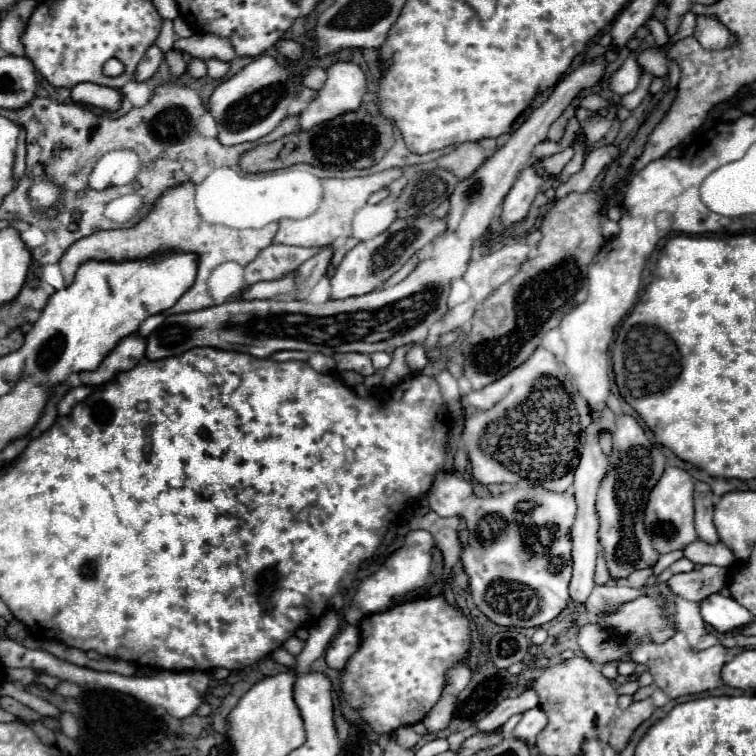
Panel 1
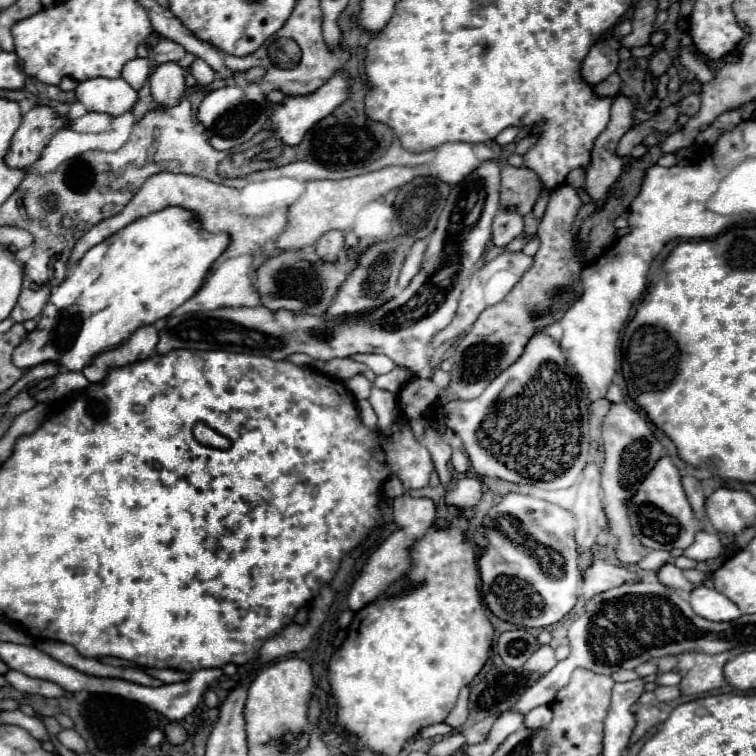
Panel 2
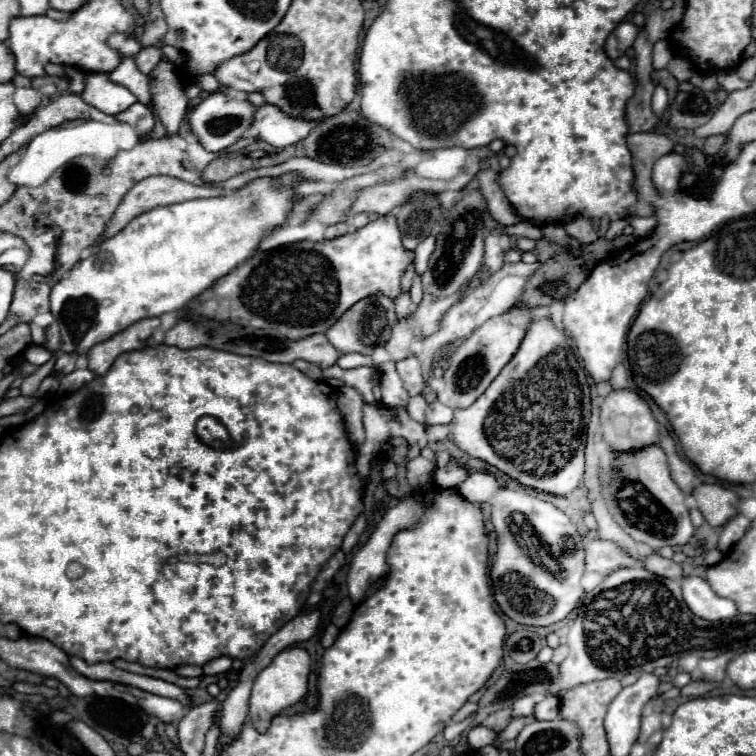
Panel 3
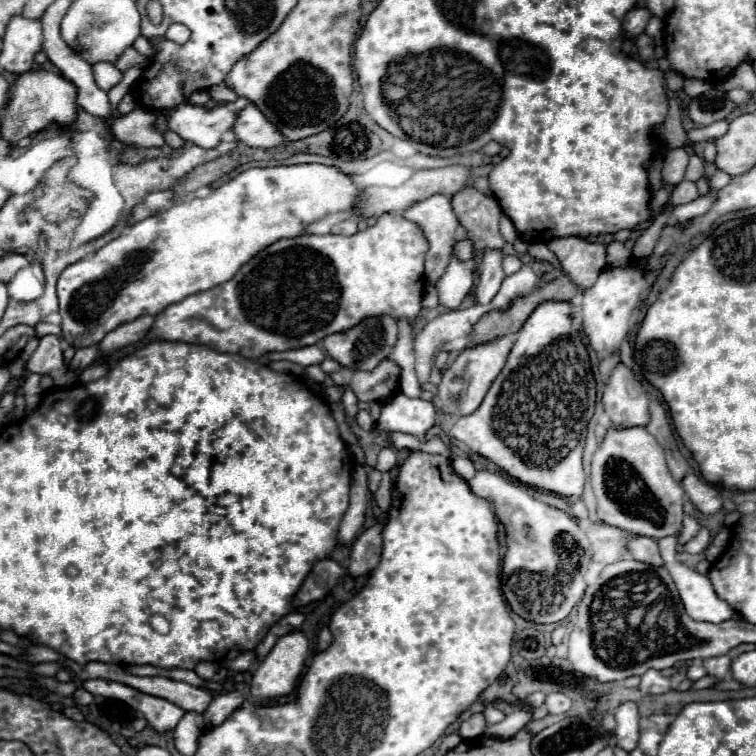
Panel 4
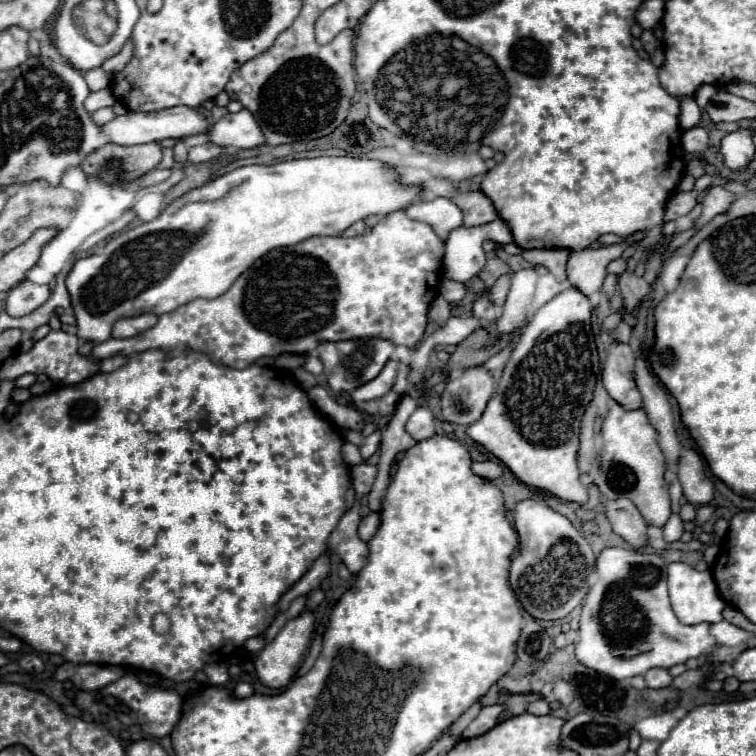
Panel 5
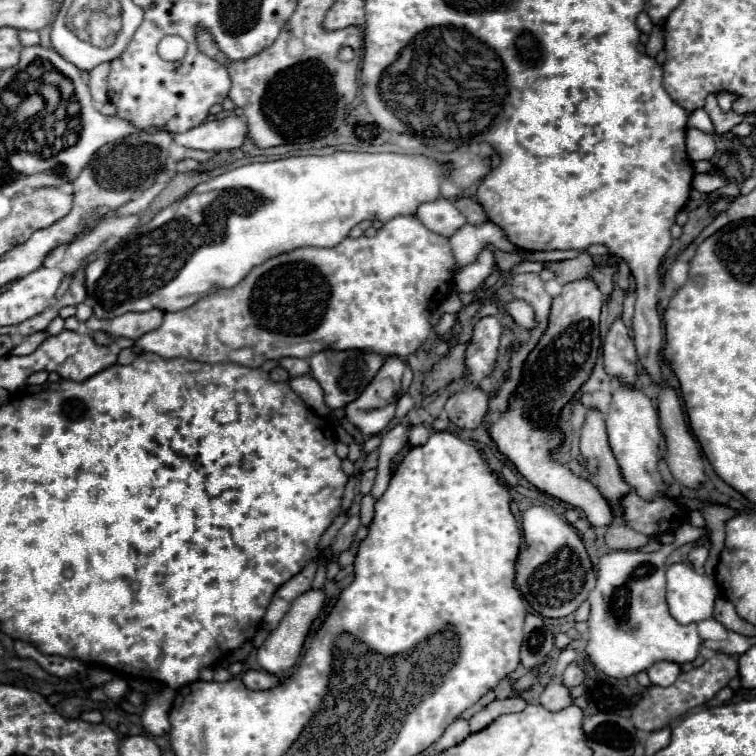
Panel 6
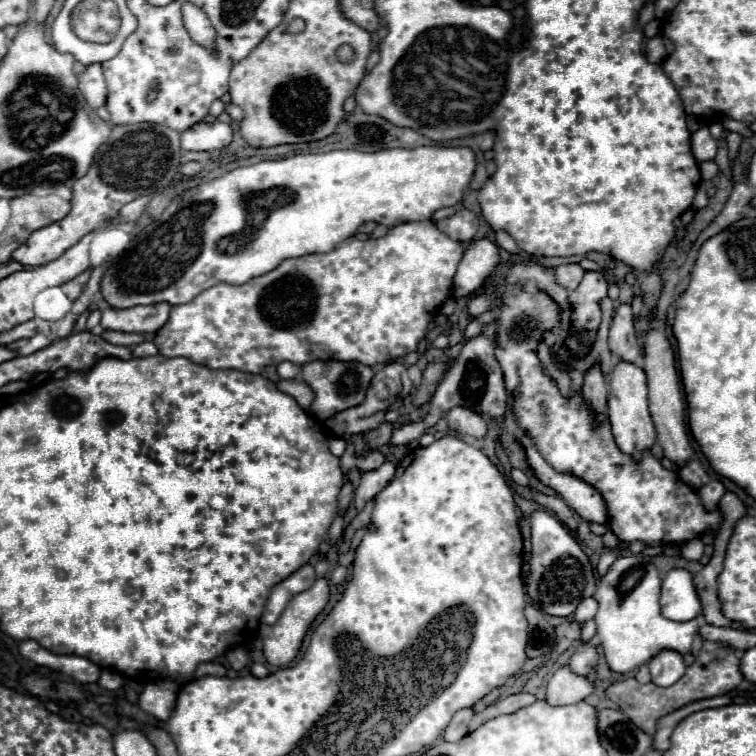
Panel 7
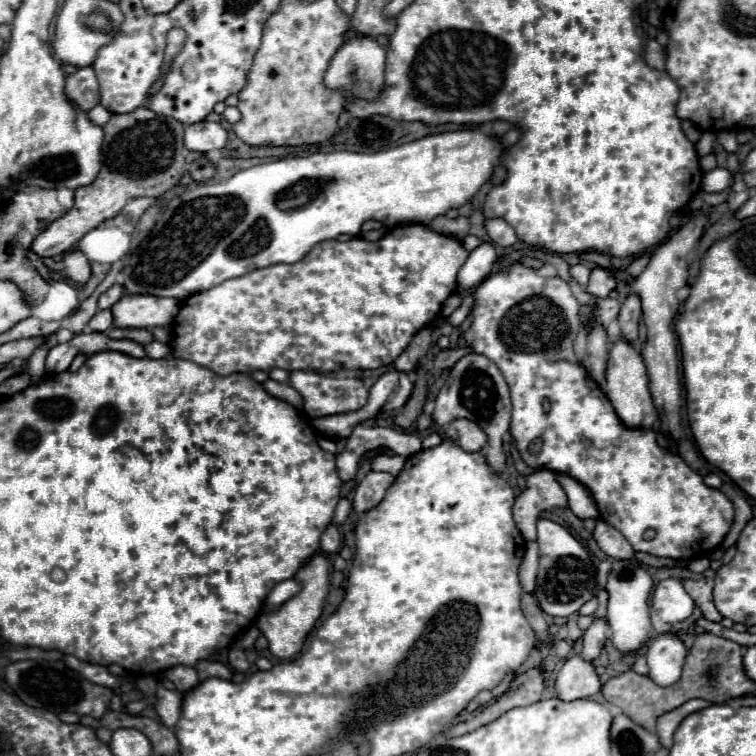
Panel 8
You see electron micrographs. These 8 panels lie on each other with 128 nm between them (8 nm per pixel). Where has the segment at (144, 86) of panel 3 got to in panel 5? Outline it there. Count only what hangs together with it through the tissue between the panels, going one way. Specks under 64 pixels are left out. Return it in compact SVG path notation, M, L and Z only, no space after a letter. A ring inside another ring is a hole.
M92 68L92 70L84 72L84 78L86 78L86 84L92 92L108 88L112 82L112 74L106 74L102 68Z

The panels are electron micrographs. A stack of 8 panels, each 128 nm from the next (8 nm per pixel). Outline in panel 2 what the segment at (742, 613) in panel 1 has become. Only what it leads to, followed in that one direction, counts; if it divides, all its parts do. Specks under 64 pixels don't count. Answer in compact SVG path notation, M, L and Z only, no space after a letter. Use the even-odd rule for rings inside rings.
M704 584L696 586L688 598L690 598L692 610L706 620L728 622L728 620L736 620L736 616L742 616L736 604L732 604L732 600L716 592L712 586L704 586Z

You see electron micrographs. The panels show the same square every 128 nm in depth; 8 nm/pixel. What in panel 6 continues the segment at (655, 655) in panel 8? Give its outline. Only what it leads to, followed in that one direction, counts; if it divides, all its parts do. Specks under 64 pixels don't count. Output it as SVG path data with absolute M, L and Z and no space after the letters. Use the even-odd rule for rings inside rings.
M662 660L662 662L656 662L654 666L648 668L648 676L650 676L650 682L654 686L668 686L668 684L674 684L674 680L678 678L680 674L680 664L676 662L668 662L668 660Z

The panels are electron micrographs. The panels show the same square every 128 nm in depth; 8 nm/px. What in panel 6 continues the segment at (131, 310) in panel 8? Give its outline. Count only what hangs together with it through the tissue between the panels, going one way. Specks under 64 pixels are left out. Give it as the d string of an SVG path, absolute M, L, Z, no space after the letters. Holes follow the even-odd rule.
M148 310L148 312L126 312L124 316L100 320L92 316L86 321L89 330L104 331L112 336L124 338L140 338L150 330L156 330L162 324L164 312L162 310Z

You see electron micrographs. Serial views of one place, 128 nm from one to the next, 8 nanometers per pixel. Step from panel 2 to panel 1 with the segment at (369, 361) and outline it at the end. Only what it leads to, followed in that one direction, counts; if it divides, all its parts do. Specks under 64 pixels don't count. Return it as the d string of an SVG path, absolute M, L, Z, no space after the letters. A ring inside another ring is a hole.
M374 352L374 354L370 354L370 360L378 372L384 372L392 362L392 358L386 352Z

